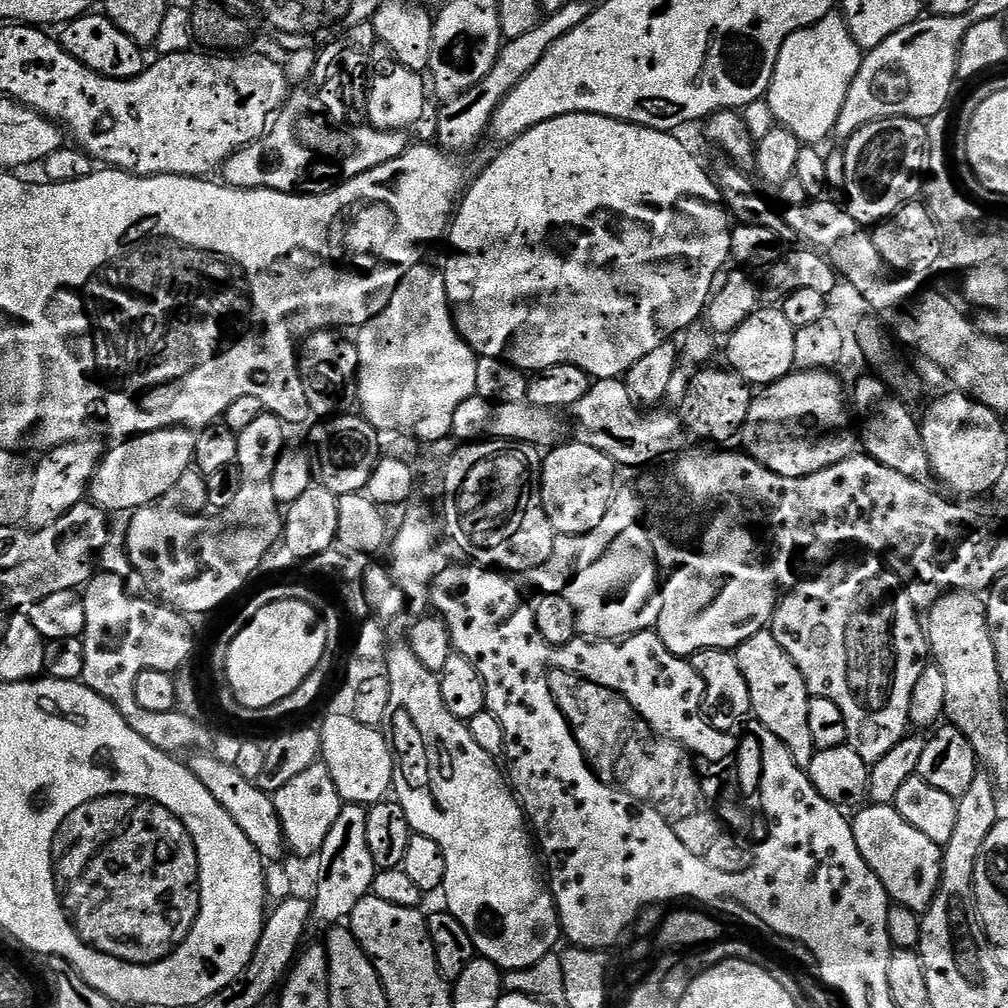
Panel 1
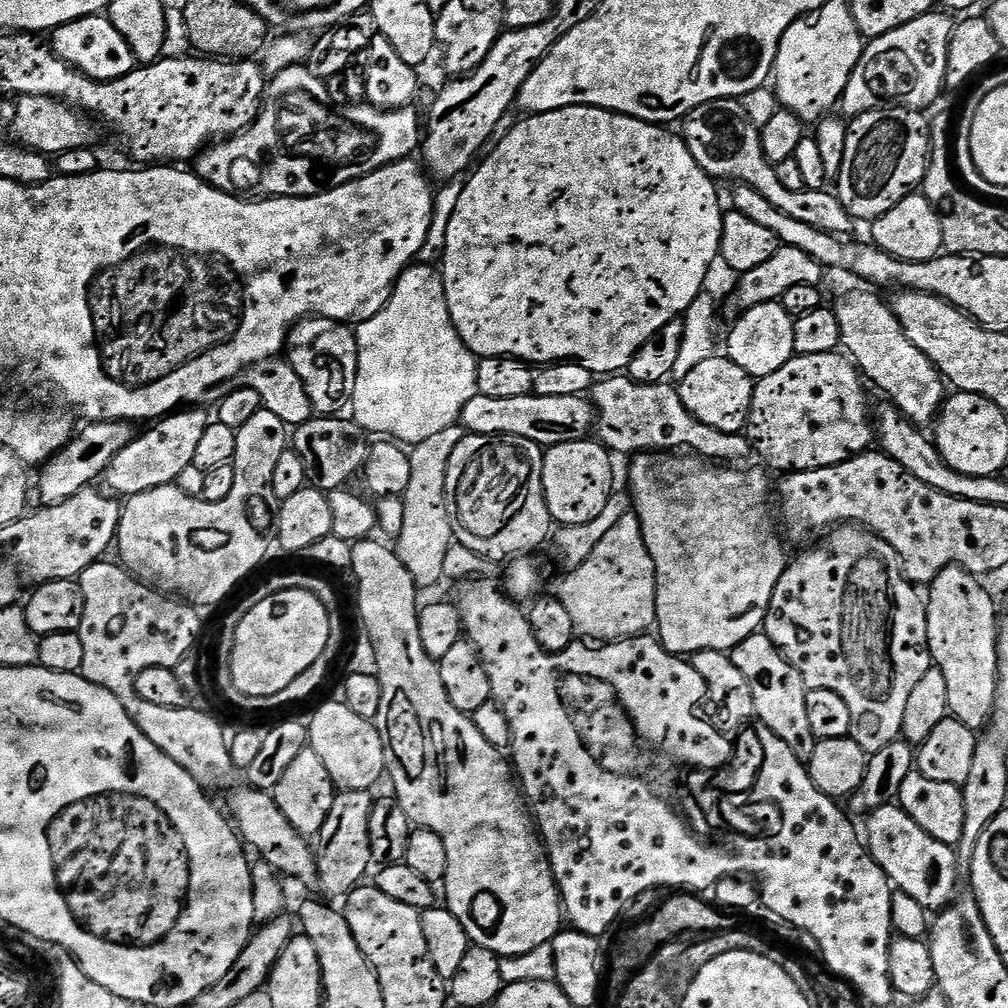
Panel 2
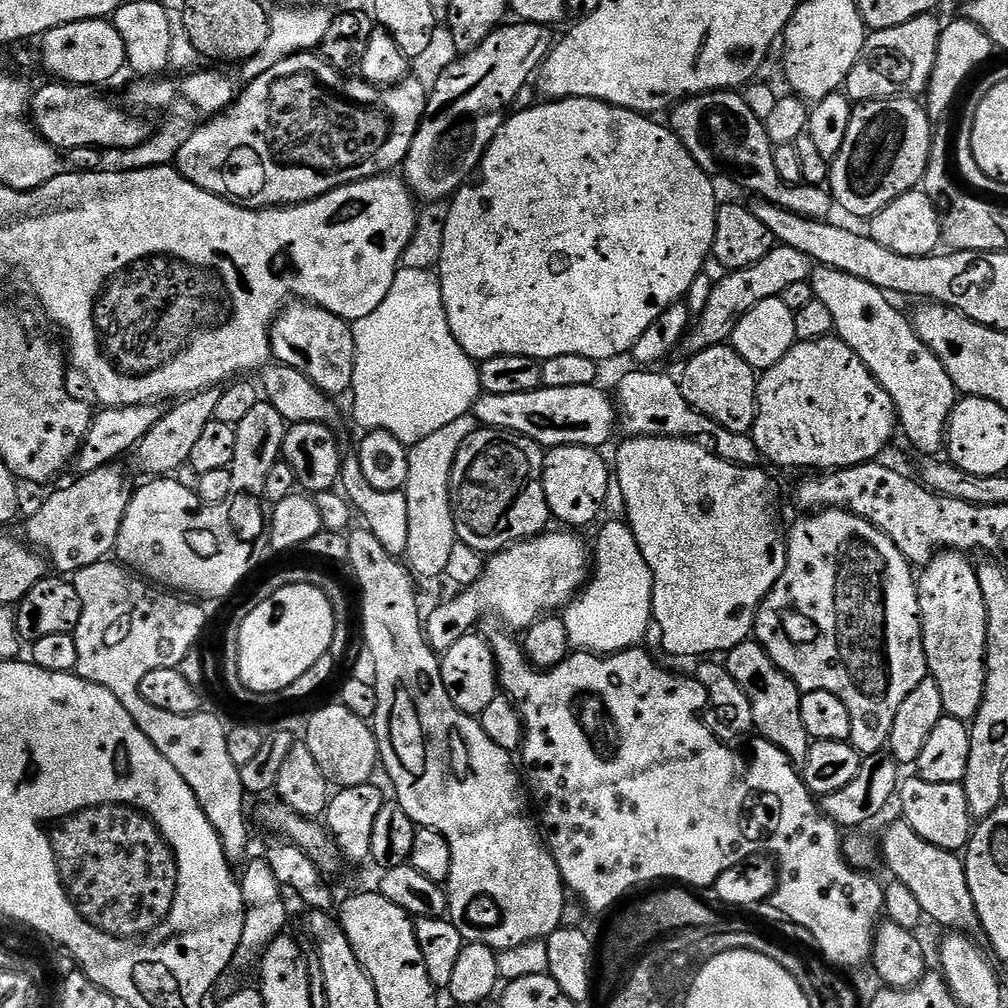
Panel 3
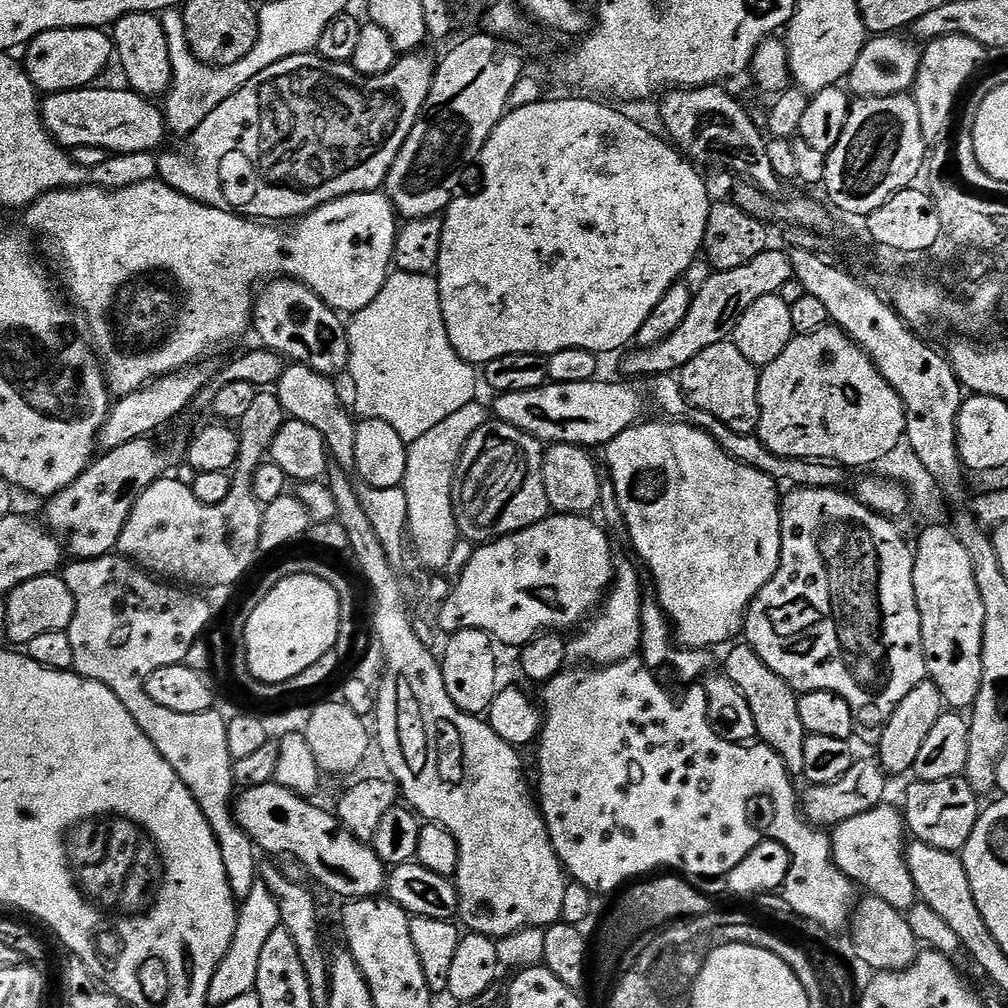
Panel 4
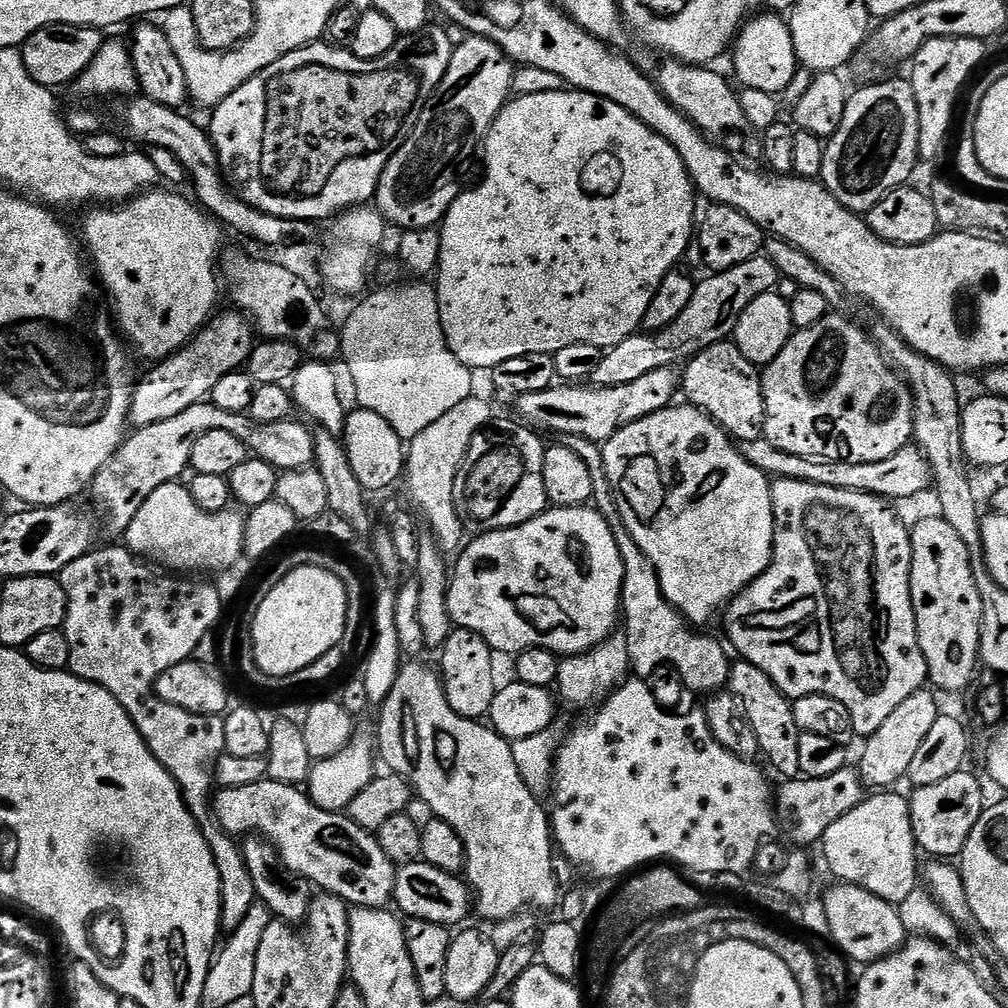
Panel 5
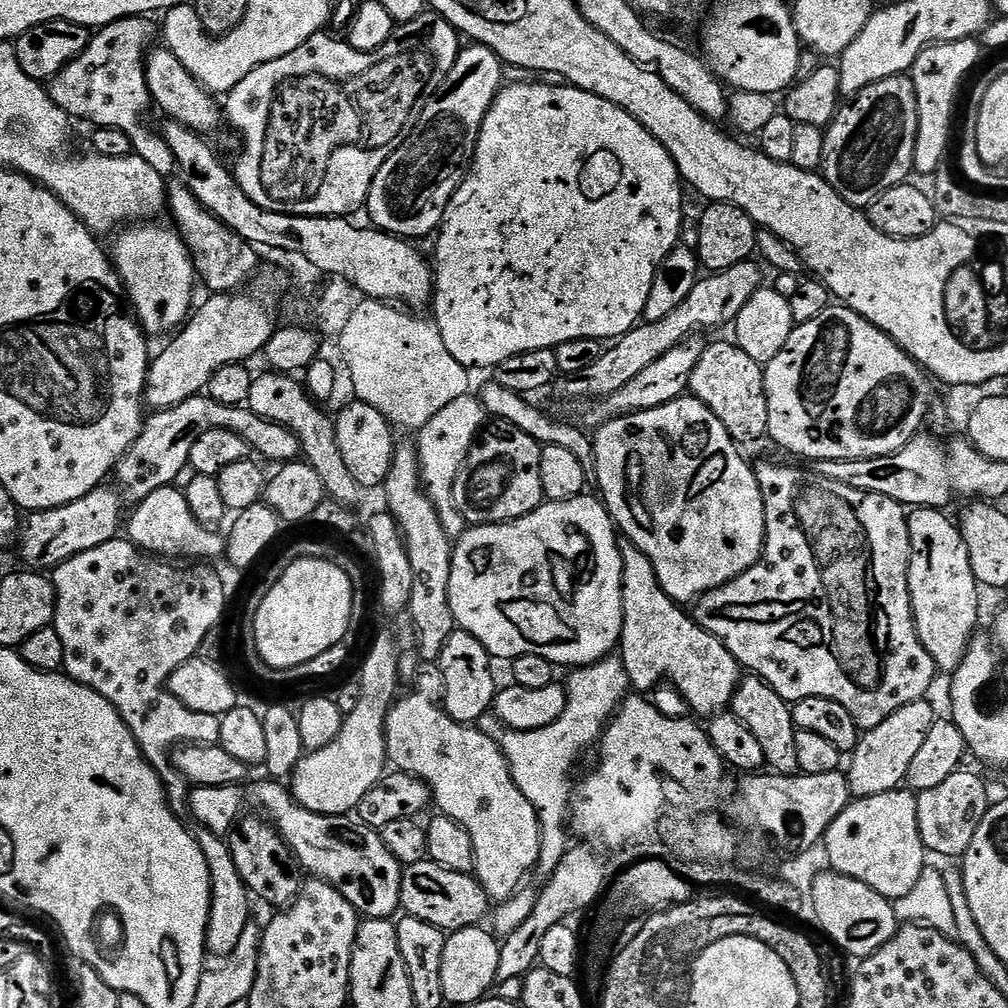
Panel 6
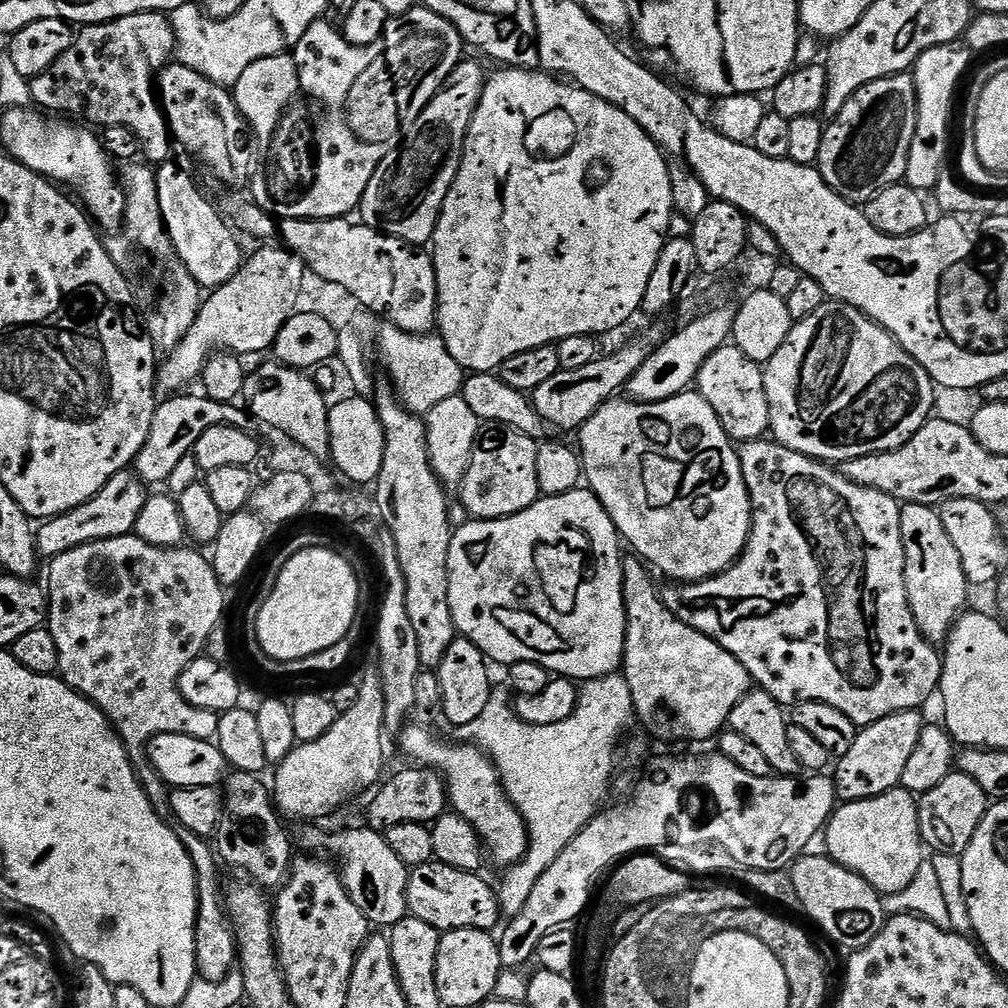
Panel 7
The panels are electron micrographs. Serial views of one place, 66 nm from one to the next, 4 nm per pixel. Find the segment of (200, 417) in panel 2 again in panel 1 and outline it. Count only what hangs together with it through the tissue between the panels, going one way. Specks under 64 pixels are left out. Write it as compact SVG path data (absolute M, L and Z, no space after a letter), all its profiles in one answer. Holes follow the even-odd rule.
M171 425L156 431L119 441L96 465L89 483L89 497L107 512L133 512L147 504L157 503L169 495L182 474L189 471L196 454L196 435L185 425Z

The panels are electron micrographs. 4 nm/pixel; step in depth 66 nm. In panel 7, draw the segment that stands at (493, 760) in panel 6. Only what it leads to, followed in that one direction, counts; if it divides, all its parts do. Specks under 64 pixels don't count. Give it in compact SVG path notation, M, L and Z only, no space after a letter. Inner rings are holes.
M415 722L409 723L404 731L399 733L398 740L400 740L401 750L412 759L409 761L425 768L434 768L444 777L444 782L448 786L448 803L451 811L457 812L464 820L470 822L470 826L474 826L474 830L480 835L491 863L493 860L496 864L511 866L523 858L528 849L528 827L522 814L506 794L498 770L492 765L492 760L485 752L473 744L459 742L447 744L446 741L439 740L430 729L423 728L422 725L415 724Z

